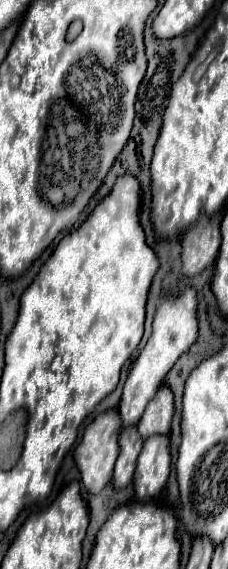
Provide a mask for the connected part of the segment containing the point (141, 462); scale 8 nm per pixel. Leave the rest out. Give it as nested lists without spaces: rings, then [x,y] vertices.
[[[158,434],[144,442],[134,472],[134,490],[138,500],[152,500],[164,488],[170,474],[170,436]]]

